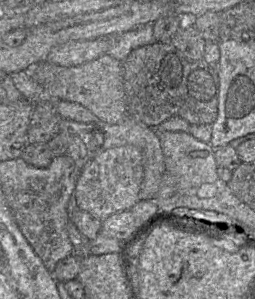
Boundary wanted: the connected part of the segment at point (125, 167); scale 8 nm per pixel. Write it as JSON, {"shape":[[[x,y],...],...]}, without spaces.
{"shape":[[[134,145],[112,147],[92,158],[79,172],[74,197],[78,209],[105,220],[112,214],[130,210],[140,199],[144,176],[143,153]]]}

